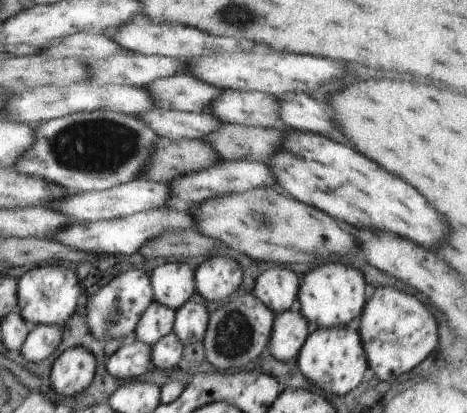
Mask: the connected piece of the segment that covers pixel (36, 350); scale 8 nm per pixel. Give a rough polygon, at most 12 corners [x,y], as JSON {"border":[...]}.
{"border":[[31,326],[20,351],[41,362],[61,344],[62,328]]}

